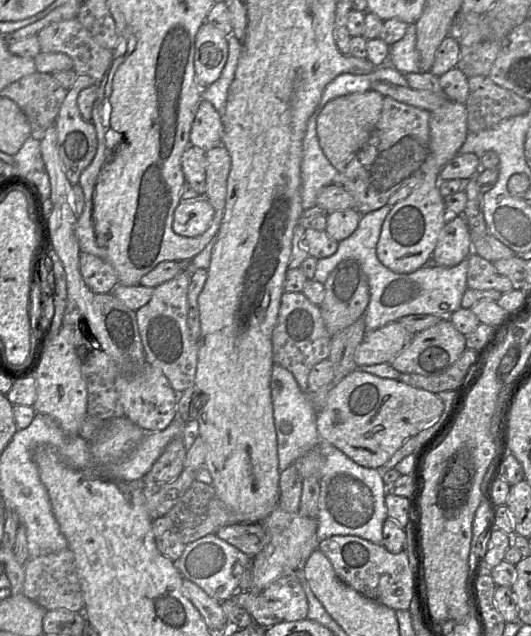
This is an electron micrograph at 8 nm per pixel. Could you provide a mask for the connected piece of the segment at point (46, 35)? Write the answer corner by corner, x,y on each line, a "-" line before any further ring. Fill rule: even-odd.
76,17
51,23
37,33
42,52
61,52
73,61
73,70
90,76
96,83
102,79
113,50
100,46

